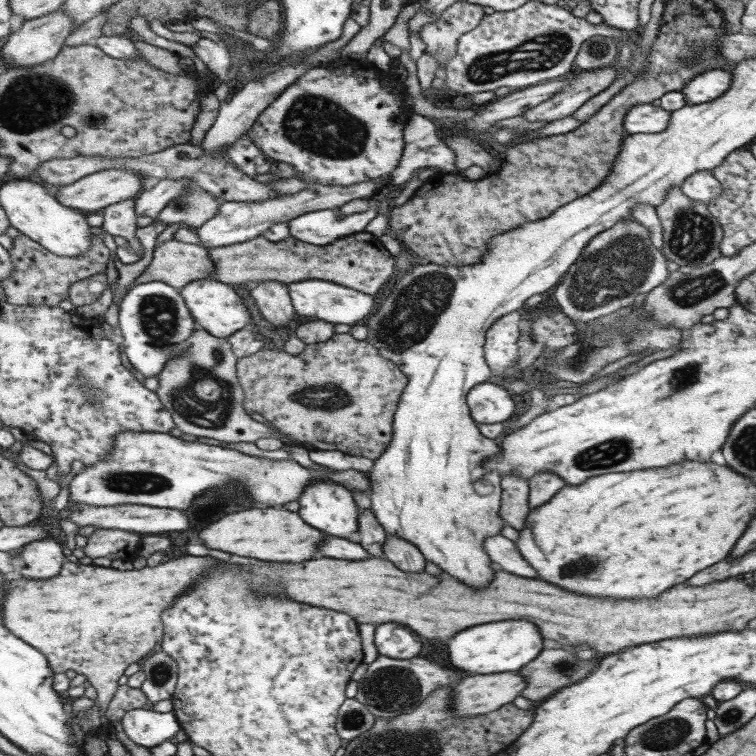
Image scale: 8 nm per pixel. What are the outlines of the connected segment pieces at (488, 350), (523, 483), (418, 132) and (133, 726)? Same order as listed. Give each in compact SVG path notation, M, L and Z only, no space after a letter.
M520 312L508 313L496 320L485 334L484 359L493 376L518 379L522 374L514 370L519 358L520 319Z
M515 473L501 478L502 487L502 508L500 517L506 525L515 529L524 528L526 516L530 512L529 484L528 481L518 477Z
M410 112L403 136L405 147L398 166L390 176L392 186L404 186L418 168L438 168L446 174L459 172L454 165L454 151L436 135L436 126L430 118Z
M146 708L126 712L119 722L130 740L147 749L170 740L180 729L173 712L154 712Z

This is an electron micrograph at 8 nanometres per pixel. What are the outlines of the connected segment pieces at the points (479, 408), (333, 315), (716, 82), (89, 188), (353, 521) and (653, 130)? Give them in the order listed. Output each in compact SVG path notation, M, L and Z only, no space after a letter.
M489 381L477 384L467 395L470 416L480 424L505 423L516 403L514 395Z
M308 279L286 285L296 314L312 316L314 319L325 320L333 325L362 324L376 308L376 298L373 295L328 280Z
M712 69L701 72L684 85L681 90L690 105L710 102L728 91L732 74L727 70Z
M114 168L95 172L68 185L59 186L59 188L56 188L56 192L52 192L52 194L56 196L56 200L60 200L60 204L78 210L80 213L98 213L108 205L119 203L122 200L136 198L143 190L145 179L142 174L134 174L132 170L128 172L128 170Z
M320 481L308 484L308 488L302 492L304 496L298 498L300 508L298 514L306 524L312 528L326 532L326 534L350 540L352 534L358 532L359 507L353 497L353 492L336 484L336 482Z
M638 104L626 112L624 129L634 134L657 134L663 132L670 120L670 111L652 104Z

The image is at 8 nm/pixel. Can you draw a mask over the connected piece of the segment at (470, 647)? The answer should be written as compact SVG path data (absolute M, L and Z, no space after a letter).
M524 619L479 624L457 632L446 641L450 666L467 674L478 675L519 671L542 652L542 642L540 629Z

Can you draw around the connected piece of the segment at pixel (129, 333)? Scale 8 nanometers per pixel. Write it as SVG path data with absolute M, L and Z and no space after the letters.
M160 281L134 285L122 298L118 313L124 354L132 367L146 378L159 378L169 360L184 356L191 348L188 340L192 333L201 330L180 291Z

